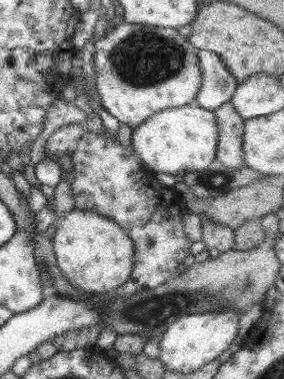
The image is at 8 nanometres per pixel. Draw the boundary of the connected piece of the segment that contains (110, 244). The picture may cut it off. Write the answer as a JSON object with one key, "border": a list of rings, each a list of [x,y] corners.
{"border":[[[83,208],[72,209],[60,217],[53,241],[60,272],[68,282],[84,292],[112,294],[129,278],[133,269],[135,246],[120,225],[102,214]]]}

